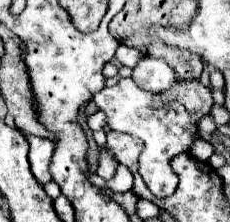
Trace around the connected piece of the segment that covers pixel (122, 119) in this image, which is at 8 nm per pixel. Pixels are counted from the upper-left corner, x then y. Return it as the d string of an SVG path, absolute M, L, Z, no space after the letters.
M121 79L115 87L103 87L95 93L93 101L105 113L111 129L129 133L143 141L139 173L149 191L157 197L171 195L177 189L177 175L173 173L169 161L189 149L189 139L197 129L197 121L211 111L211 89L203 87L199 81L177 81L173 89L165 93L149 93L139 89L131 79Z

